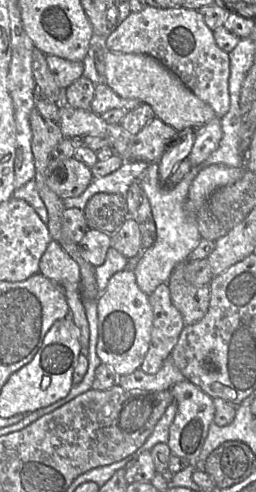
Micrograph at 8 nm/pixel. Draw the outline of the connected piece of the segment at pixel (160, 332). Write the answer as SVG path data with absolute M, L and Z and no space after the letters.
M167 283L158 285L148 300L152 307L153 323L149 348L140 369L147 374L155 374L177 344L185 323L172 303Z

